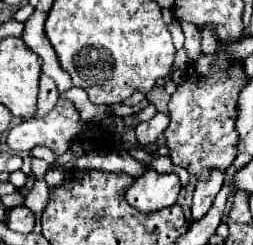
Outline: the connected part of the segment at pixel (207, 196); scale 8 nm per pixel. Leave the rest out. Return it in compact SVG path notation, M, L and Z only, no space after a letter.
M211 170L207 178L197 178L195 192L193 192L193 206L191 206L193 220L203 218L203 214L211 208L223 182L225 182L225 174L221 170Z

